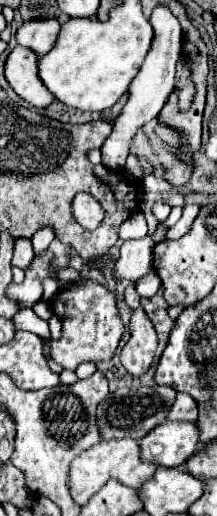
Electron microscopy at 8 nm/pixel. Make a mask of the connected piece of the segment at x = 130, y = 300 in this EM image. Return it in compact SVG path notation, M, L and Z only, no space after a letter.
M134 285L125 289L124 301L132 310L132 318L130 318L130 340L124 344L120 352L120 362L132 376L142 376L152 366L158 336L154 324L142 310L141 297Z

